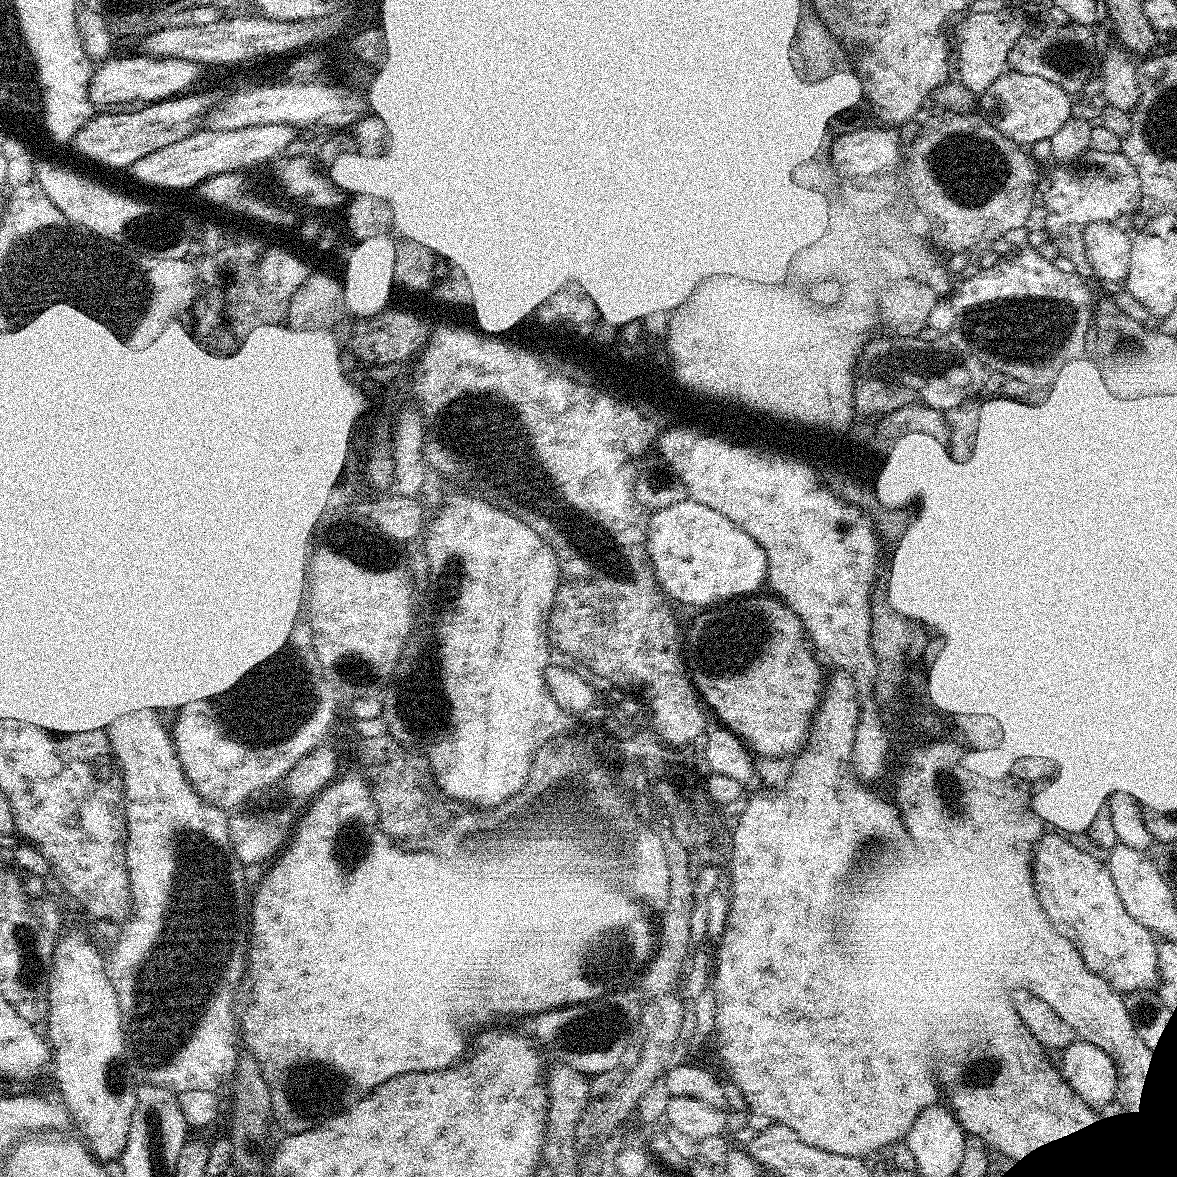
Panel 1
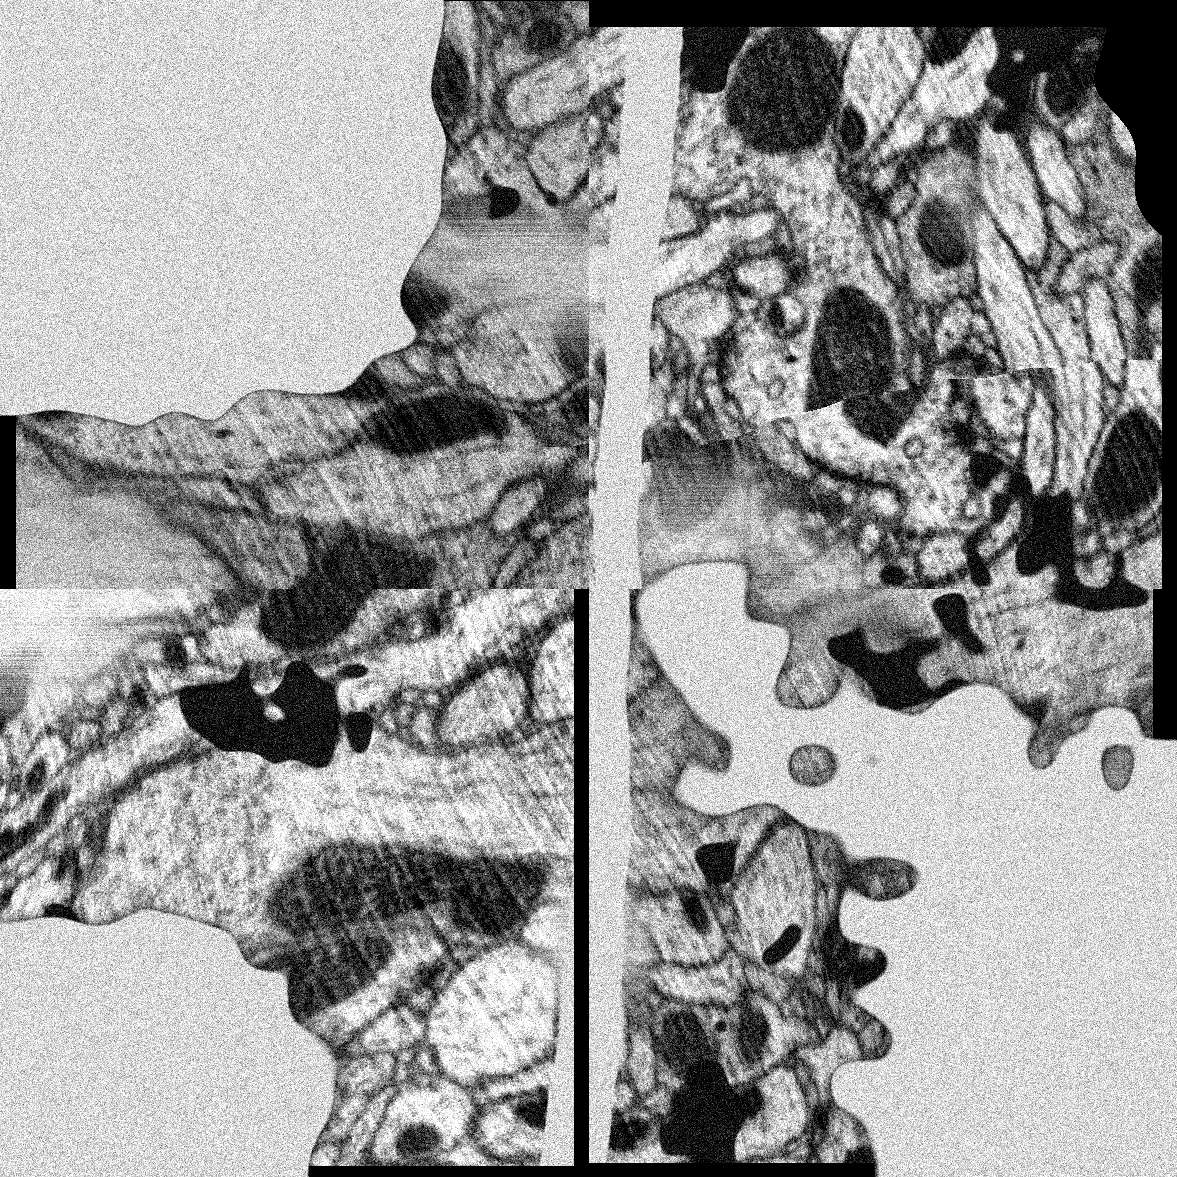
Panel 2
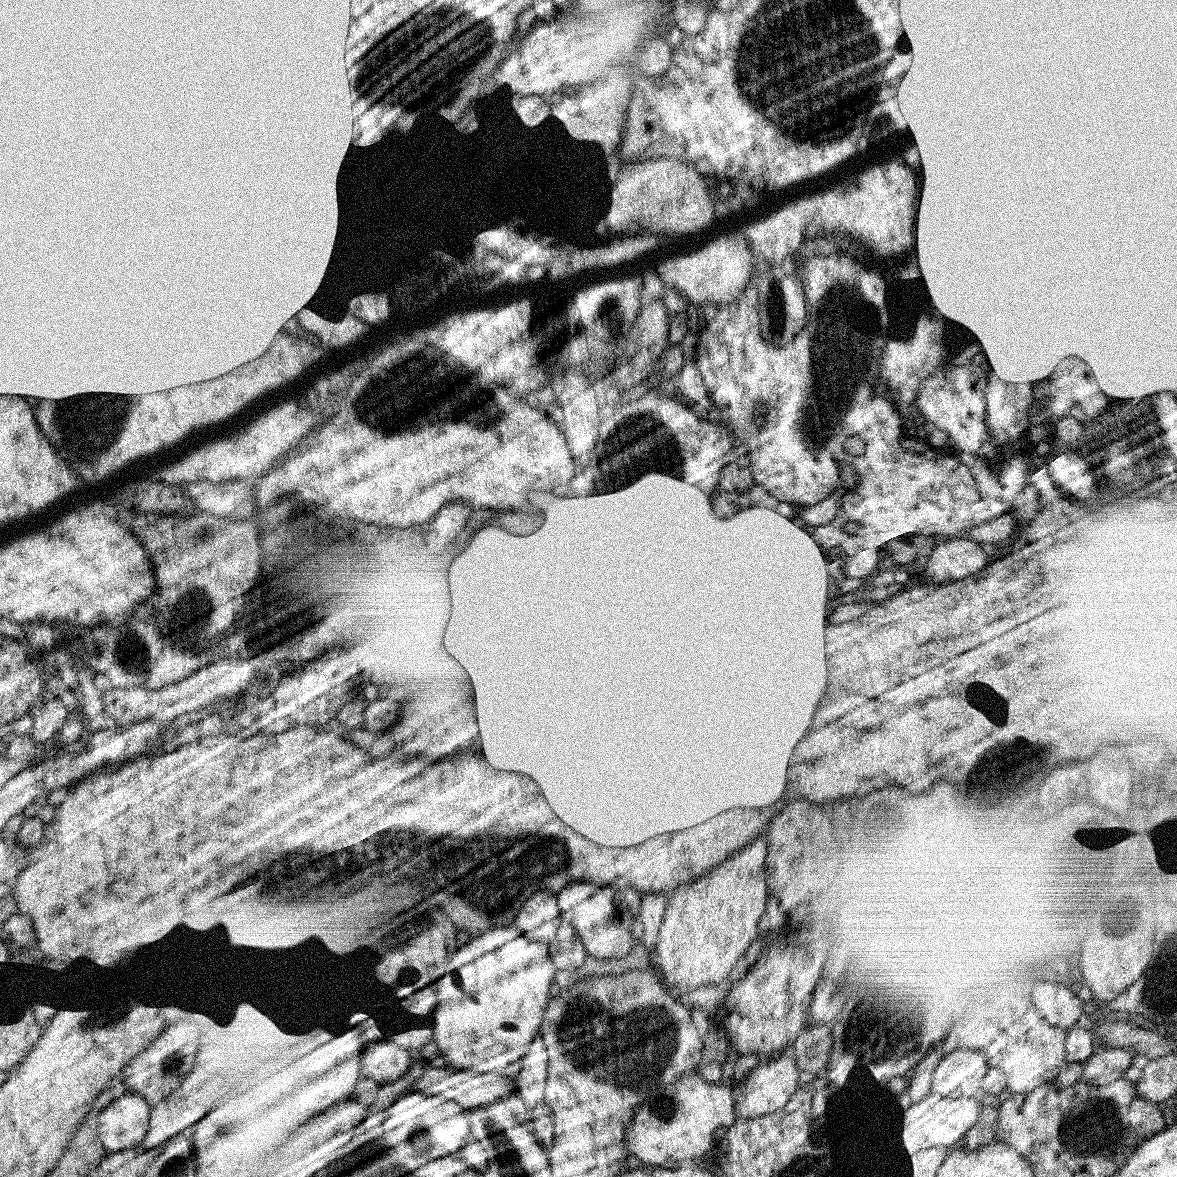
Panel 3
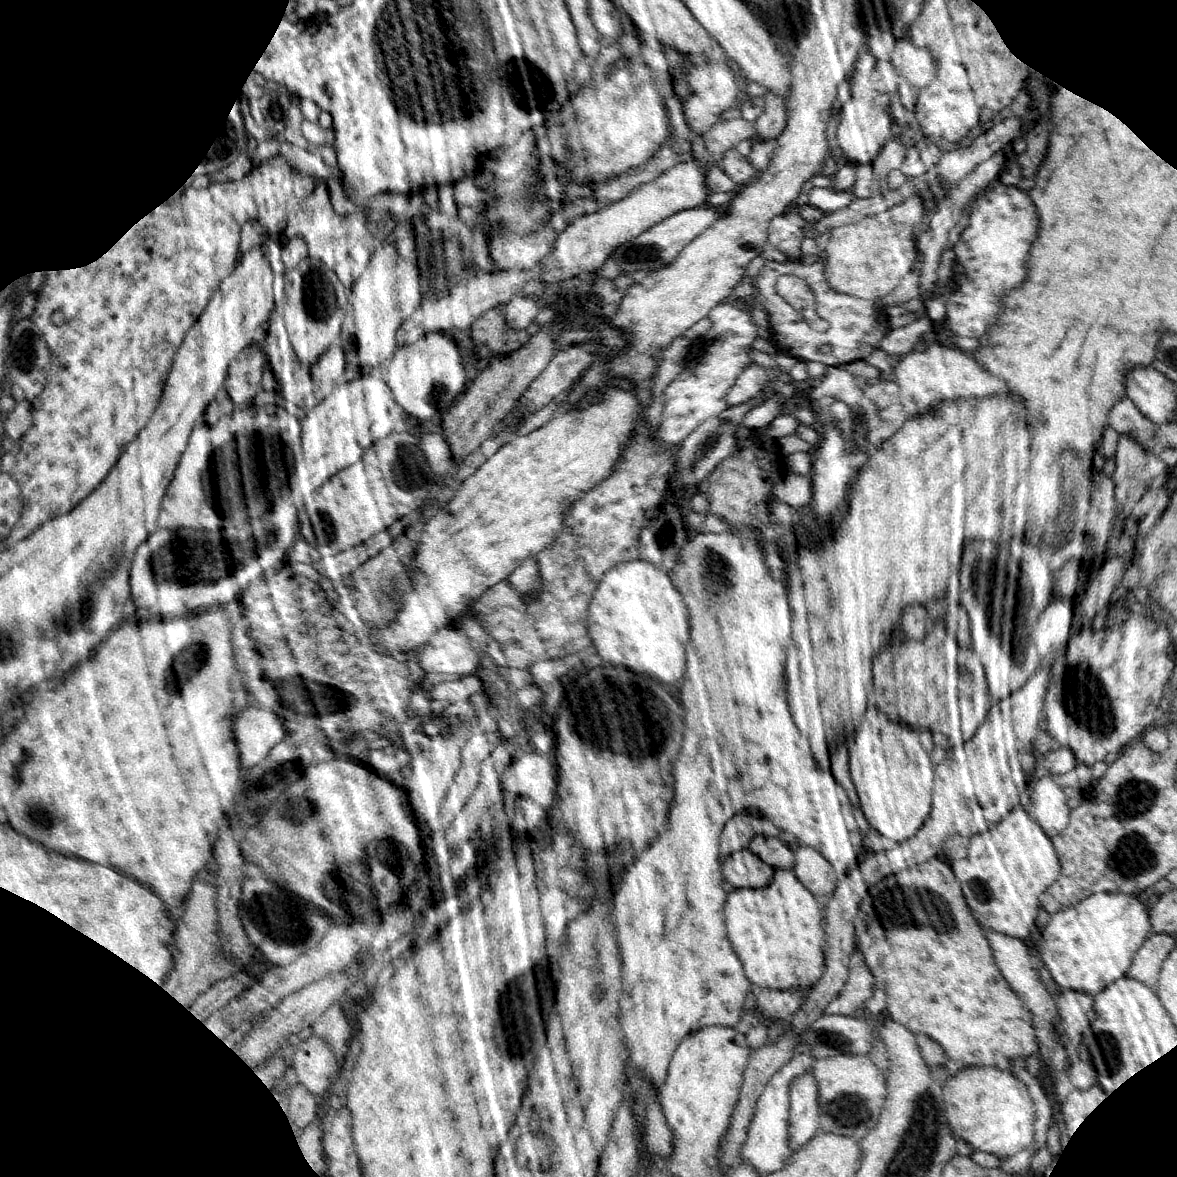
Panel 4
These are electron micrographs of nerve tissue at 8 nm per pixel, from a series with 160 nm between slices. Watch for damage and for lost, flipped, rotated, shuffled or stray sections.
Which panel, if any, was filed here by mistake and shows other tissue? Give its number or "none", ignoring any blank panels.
none

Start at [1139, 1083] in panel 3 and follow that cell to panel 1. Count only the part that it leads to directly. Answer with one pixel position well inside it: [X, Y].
[1125, 8]

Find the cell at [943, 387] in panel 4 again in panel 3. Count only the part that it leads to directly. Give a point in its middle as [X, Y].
[958, 559]

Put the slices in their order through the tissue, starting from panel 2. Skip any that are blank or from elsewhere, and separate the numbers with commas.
2, 3, 1, 4

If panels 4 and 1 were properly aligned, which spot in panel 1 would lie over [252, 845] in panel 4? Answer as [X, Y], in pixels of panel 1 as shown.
[514, 995]

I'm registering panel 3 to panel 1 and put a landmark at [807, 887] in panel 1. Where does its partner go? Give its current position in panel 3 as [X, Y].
[255, 820]

